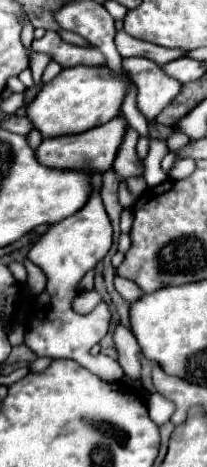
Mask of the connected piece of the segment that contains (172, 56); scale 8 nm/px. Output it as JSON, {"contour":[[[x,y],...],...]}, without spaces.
{"contour":[[[124,30],[116,34],[116,48],[120,52],[122,58],[132,58],[132,56],[140,56],[140,58],[148,58],[154,60],[156,64],[166,64],[172,60],[178,60],[182,56],[186,56],[186,50],[162,50],[162,46],[154,46],[136,38],[130,38]]]}

